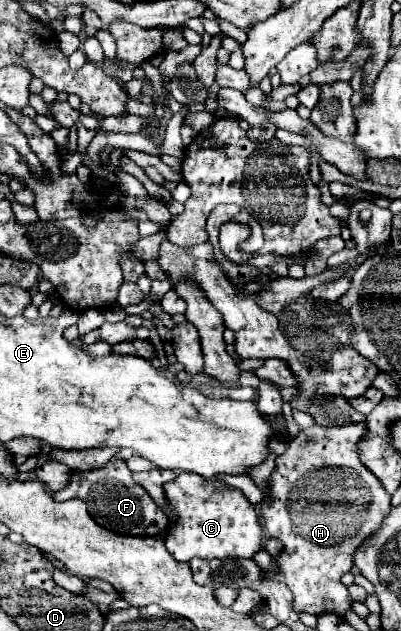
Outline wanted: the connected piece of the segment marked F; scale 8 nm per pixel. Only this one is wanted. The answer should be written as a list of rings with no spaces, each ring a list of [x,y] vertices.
[[[107,464],[105,468],[93,470],[93,472],[75,472],[71,476],[71,482],[65,490],[59,490],[53,494],[55,500],[69,500],[69,498],[81,498],[87,502],[89,514],[95,518],[97,524],[113,530],[113,532],[121,532],[121,534],[129,534],[129,536],[143,536],[143,534],[151,534],[151,536],[159,536],[169,520],[163,514],[163,510],[151,500],[151,496],[145,492],[145,488],[141,488],[139,484],[131,482],[131,484],[123,484],[121,482],[121,470],[115,464]]]

